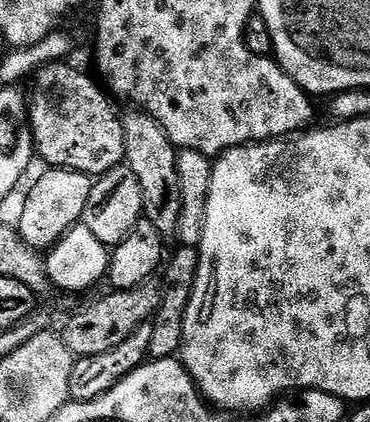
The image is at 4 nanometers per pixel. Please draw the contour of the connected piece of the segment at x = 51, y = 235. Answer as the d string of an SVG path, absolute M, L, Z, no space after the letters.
M44 169L44 174L31 186L23 211L19 214L17 229L21 240L36 252L49 252L63 236L83 221L85 204L93 185L92 175L76 170Z

